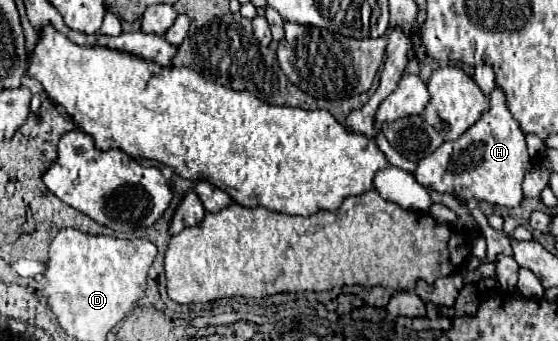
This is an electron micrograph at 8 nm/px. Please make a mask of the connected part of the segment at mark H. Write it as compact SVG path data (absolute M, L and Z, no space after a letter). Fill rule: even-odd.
M496 87L490 93L490 109L456 141L442 143L436 153L424 157L414 177L416 181L436 193L452 193L462 201L486 201L490 205L518 207L522 201L522 181L530 167L530 155L526 149L524 133L520 123L512 117L506 105L504 91Z

